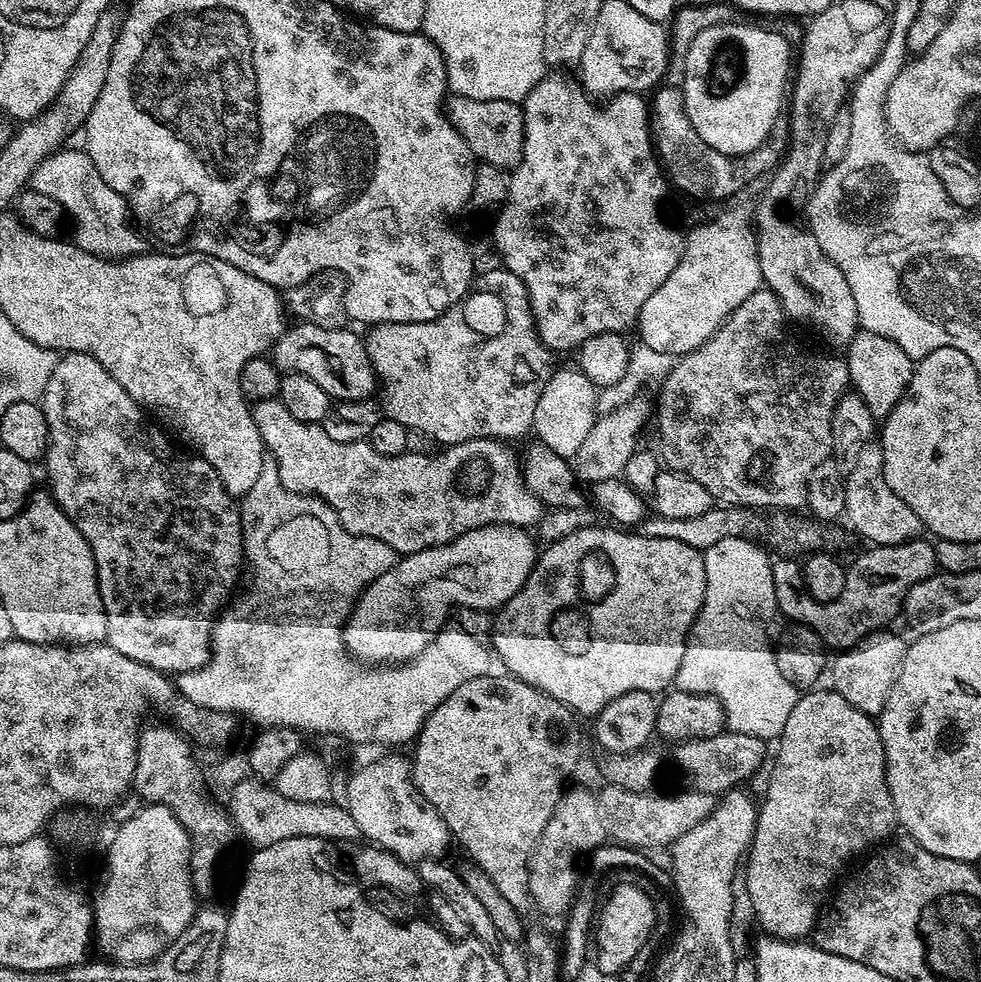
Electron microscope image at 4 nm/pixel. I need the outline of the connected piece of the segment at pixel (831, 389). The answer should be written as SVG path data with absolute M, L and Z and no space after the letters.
M760 287L742 306L733 310L725 320L724 325L712 335L702 346L698 346L692 352L686 352L679 357L667 369L663 377L664 385L660 388L660 405L654 408L654 420L656 418L660 425L656 432L660 435L660 448L658 452L665 461L668 460L673 469L683 472L691 477L694 482L702 482L706 490L714 498L720 496L725 505L747 506L749 509L772 508L768 510L800 510L808 502L808 483L810 474L814 474L816 467L822 462L826 462L834 452L834 441L832 439L832 419L836 416L836 406L840 403L849 387L848 361L843 355L831 356L828 352L807 352L804 348L799 348L792 341L792 336L788 333L789 317L784 311L782 302L767 287Z

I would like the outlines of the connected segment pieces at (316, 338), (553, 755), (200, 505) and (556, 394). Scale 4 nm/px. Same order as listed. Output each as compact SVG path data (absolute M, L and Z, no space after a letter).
M305 322L285 327L284 333L274 341L270 349L270 359L281 373L302 374L306 378L311 378L326 394L332 397L333 401L367 401L373 394L372 387L377 387L378 377L376 371L372 369L372 363L368 357L367 343L356 332L347 332L344 326L334 328L324 328L321 324Z
M489 674L474 678L470 682L462 682L462 686L458 686L458 690L454 690L454 694L450 694L450 698L443 700L424 719L424 724L415 737L414 745L416 744L416 753L410 756L410 767L412 770L412 783L416 785L416 791L424 799L424 803L428 804L440 815L442 822L446 822L451 839L455 843L457 840L468 851L468 856L472 859L469 861L475 867L481 868L484 874L490 878L490 882L494 882L494 886L498 886L498 891L505 896L506 902L510 902L510 906L514 906L517 912L524 914L527 913L527 908L530 908L528 860L532 857L532 849L536 847L536 844L540 840L542 830L546 830L546 822L550 822L550 818L554 814L561 796L566 791L564 779L575 770L576 759L580 756L580 748L576 745L575 738L567 736L564 733L563 726L556 724L556 715L562 711L560 701L546 695L545 692L539 692L534 686L516 679L511 674L503 675L495 676L495 674Z
M66 352L66 353L63 353L63 355L61 355L61 356L60 356L60 357L59 357L59 359L57 359L57 361L56 361L56 365L55 365L55 366L54 366L54 370L53 370L53 371L52 371L52 373L51 373L51 374L50 374L50 378L49 378L49 379L48 379L48 381L47 381L47 382L46 382L46 390L45 390L45 391L44 391L44 394L43 394L43 397L42 397L42 407L43 407L43 410L44 410L44 413L45 413L45 414L46 414L46 422L47 422L47 423L48 423L48 450L47 450L47 453L46 453L46 465L47 465L47 464L48 464L48 484L49 484L49 486L48 486L48 485L47 485L47 487L48 487L48 488L49 488L49 489L50 489L50 495L51 495L51 497L52 497L52 499L53 499L53 500L55 500L55 502L56 502L56 504L57 504L57 505L58 505L58 506L59 506L59 508L60 508L60 509L61 509L61 510L62 510L62 511L63 511L63 512L65 512L65 513L66 513L66 515L67 515L67 516L68 516L68 517L69 517L69 518L70 518L70 522L74 522L74 526L75 526L75 527L76 527L76 529L78 529L78 530L79 530L79 532L80 532L80 533L81 533L81 534L82 534L82 538L86 538L86 542L87 542L87 543L88 543L88 545L89 545L89 546L90 546L90 550L91 550L91 551L92 551L92 557L93 557L93 558L94 558L94 562L95 562L95 563L96 563L96 585L97 585L97 586L98 586L98 590L99 590L99 591L100 591L100 597L101 597L101 598L102 598L102 606L103 606L103 607L104 607L104 613L105 613L105 614L106 614L106 642L107 642L107 644L108 644L108 645L110 645L110 647L111 647L111 648L113 648L113 649L114 649L114 650L118 650L118 654L126 654L126 658L134 658L134 662L138 662L138 663L139 663L139 664L145 664L145 665L146 665L146 666L150 666L150 667L151 667L151 668L153 668L153 669L154 669L154 670L158 670L158 671L159 671L159 672L163 672L163 673L165 673L165 674L173 674L173 673L172 673L172 672L176 672L176 673L175 673L175 674L183 674L183 673L185 673L185 672L193 672L193 670L195 670L195 669L196 669L196 668L203 668L203 666L204 666L204 663L205 663L205 662L206 662L206 661L207 661L207 660L208 660L208 658L209 658L209 655L210 655L210 645L211 645L211 642L212 642L212 638L213 638L213 634L212 634L212 626L213 626L213 623L214 623L214 621L215 621L215 620L216 620L216 619L217 619L217 617L219 617L219 616L220 616L220 615L221 615L221 613L223 613L223 612L224 612L224 611L225 611L225 608L226 608L226 605L227 605L227 604L228 604L228 603L229 603L229 601L231 601L231 600L232 600L232 599L233 599L233 596L232 596L232 591L234 591L234 590L235 590L235 588L236 588L236 583L238 583L238 582L239 582L239 580L240 580L240 568L241 568L241 572L242 572L242 565L243 565L243 564L244 564L244 563L245 563L245 558L244 558L244 526L243 526L243 524L241 524L241 523L240 523L240 508L239 508L239 507L238 507L238 504L237 504L237 501L236 501L236 500L235 500L235 499L234 499L234 498L233 498L233 497L232 497L232 495L230 495L230 493L229 493L229 492L227 492L227 490L226 490L226 489L225 489L225 488L224 488L224 483L223 483L223 482L222 482L222 481L221 481L221 480L220 480L220 475L218 475L218 473L217 473L217 472L216 472L216 471L215 471L215 470L214 470L214 466L210 466L210 462L206 462L206 461L205 461L205 460L203 460L203 458L201 458L201 456L199 456L199 455L198 455L198 454L189 454L189 453L188 453L188 452L187 452L187 451L184 451L184 452L185 452L185 453L184 453L184 452L179 452L179 450L178 450L178 449L176 449L176 448L175 448L175 446L174 446L174 445L172 445L172 444L171 444L171 442L170 442L170 441L168 441L168 440L167 440L167 438L166 438L166 437L164 437L164 436L163 436L163 434L162 434L162 433L160 433L160 432L159 432L159 430L158 430L158 429L156 429L156 428L155 428L155 426L154 426L154 425L152 425L152 424L151 424L151 422L150 422L150 421L148 421L148 420L147 420L147 418L146 418L146 417L144 417L144 416L147 416L147 415L146 415L146 412L145 412L145 409L143 409L143 408L141 408L141 406L140 406L140 404L139 404L139 403L138 403L138 402L134 402L134 398L130 398L130 394L126 394L126 390L122 390L122 386L118 386L118 382L114 382L114 378L113 378L113 377L112 377L112 375L110 375L110 373L108 373L108 371L107 371L107 370L106 370L106 368L105 368L105 367L104 367L104 366L102 366L102 364L101 364L101 363L100 363L100 362L98 362L98 360L97 360L97 359L96 359L96 358L94 358L94 357L93 357L93 356L91 356L91 355L90 355L90 354L86 354L86 353L85 353L85 352Z
M572 368L553 371L542 390L542 398L538 398L538 406L534 406L532 423L535 439L554 450L554 454L565 458L575 456L598 417L596 385L590 382L590 378L586 378L584 372Z

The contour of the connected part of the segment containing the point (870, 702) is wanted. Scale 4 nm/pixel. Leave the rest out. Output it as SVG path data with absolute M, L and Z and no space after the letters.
M888 631L873 632L870 638L856 647L841 651L837 655L840 657L830 664L831 687L838 694L842 694L842 698L846 698L846 702L850 702L854 710L862 710L862 714L873 718L879 717L882 706L886 706L886 698L900 672L900 664L904 661L906 640Z

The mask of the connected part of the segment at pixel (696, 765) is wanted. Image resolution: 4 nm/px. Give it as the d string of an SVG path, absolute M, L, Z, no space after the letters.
M719 732L714 738L701 740L681 740L675 745L672 760L684 771L691 787L698 792L723 794L727 790L743 785L760 768L764 760L765 741L750 734Z

